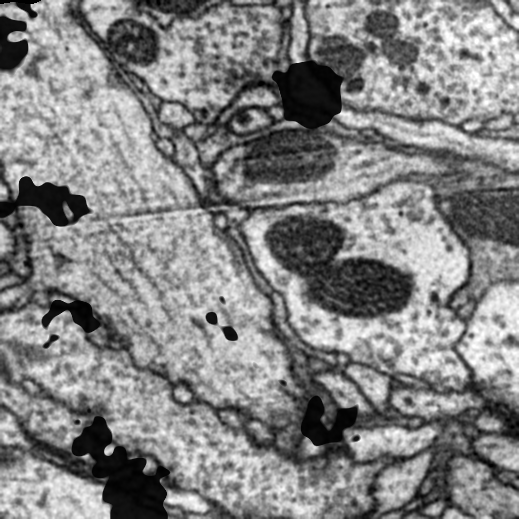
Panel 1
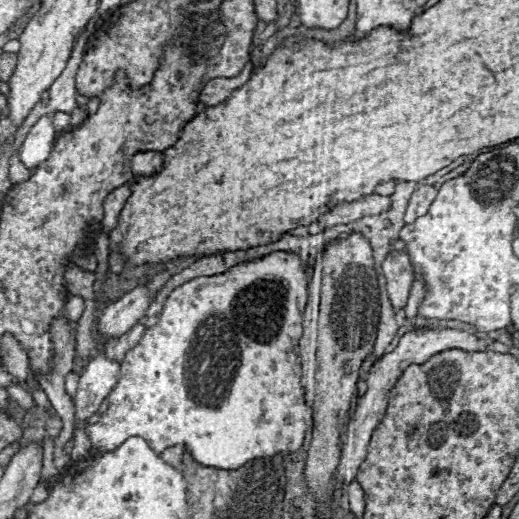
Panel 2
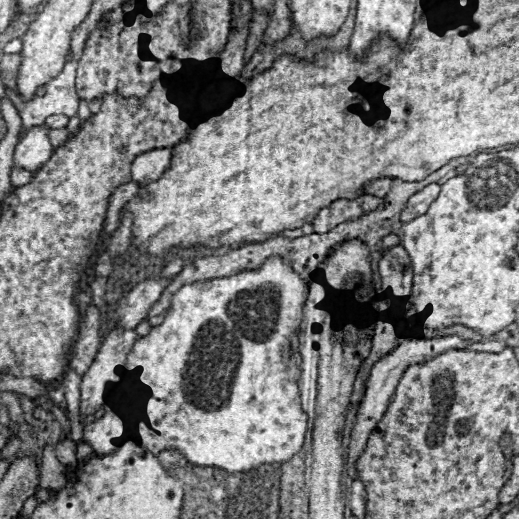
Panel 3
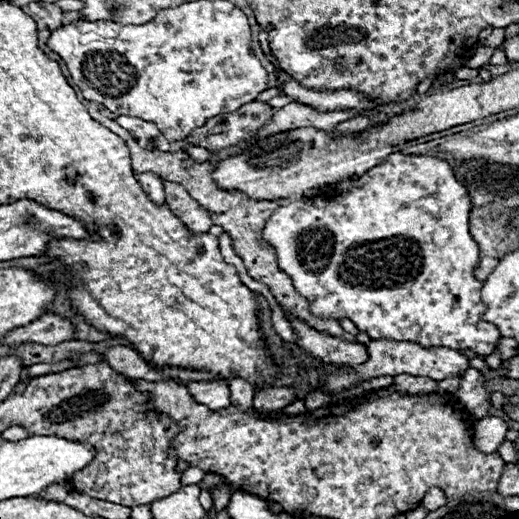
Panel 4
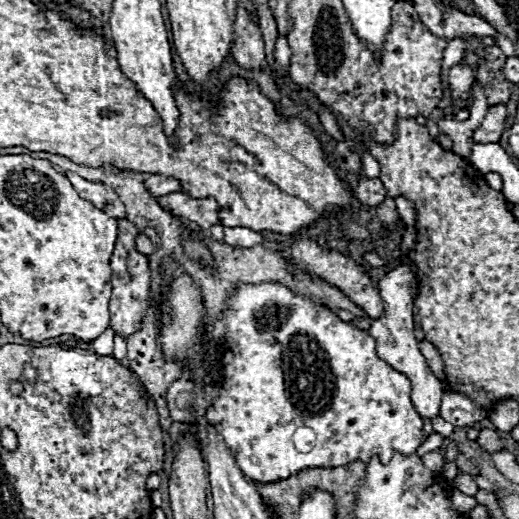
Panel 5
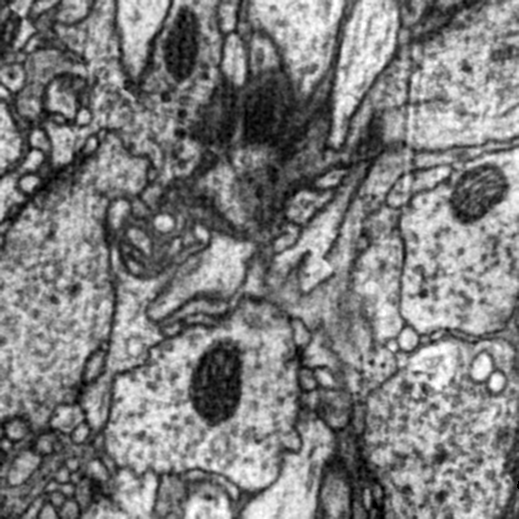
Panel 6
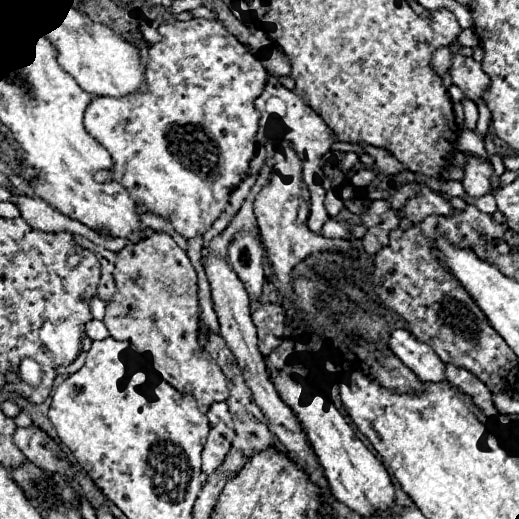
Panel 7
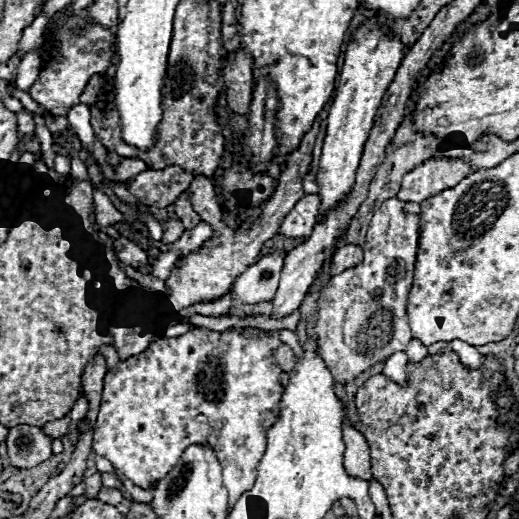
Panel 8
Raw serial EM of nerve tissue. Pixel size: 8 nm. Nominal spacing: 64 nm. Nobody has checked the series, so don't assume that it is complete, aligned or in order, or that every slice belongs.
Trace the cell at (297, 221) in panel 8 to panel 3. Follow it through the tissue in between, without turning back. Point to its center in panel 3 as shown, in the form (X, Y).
(346, 210)

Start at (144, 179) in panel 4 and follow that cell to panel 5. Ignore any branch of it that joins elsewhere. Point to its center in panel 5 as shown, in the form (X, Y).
(157, 186)

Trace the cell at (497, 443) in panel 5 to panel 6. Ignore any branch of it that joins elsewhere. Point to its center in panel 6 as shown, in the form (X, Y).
(44, 443)

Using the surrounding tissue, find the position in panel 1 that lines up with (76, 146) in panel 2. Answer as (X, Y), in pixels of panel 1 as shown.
(181, 461)

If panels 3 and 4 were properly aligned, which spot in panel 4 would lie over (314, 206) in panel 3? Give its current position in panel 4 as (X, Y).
(189, 229)

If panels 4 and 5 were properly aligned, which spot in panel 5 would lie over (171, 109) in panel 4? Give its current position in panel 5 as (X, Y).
(86, 233)

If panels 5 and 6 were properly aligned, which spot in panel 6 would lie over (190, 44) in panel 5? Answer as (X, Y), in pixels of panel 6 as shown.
(322, 38)

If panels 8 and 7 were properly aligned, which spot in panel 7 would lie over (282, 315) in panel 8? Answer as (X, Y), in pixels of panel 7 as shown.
(202, 244)

